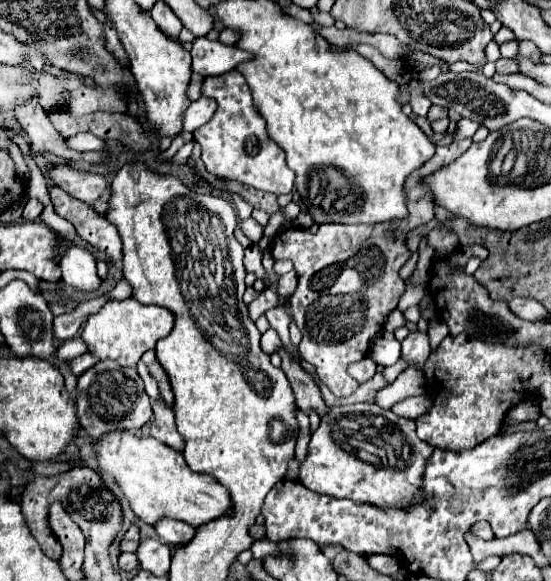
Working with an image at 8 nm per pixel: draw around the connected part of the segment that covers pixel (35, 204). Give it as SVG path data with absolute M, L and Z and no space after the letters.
M29 198L24 206L22 217L25 220L35 220L43 211L43 205L37 198Z

